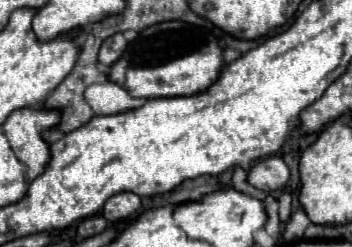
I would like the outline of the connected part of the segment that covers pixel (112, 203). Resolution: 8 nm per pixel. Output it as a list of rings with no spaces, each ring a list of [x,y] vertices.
[[[120,192],[106,200],[102,214],[110,224],[114,224],[118,220],[126,220],[126,218],[134,216],[140,210],[140,206],[142,206],[140,196],[136,196],[132,192]]]

